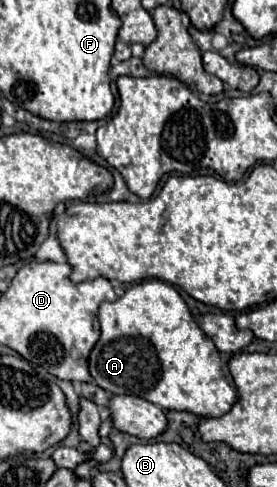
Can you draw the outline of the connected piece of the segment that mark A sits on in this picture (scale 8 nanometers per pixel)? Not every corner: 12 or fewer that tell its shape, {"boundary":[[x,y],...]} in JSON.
{"boundary":[[170,283],[102,303],[108,393],[222,417],[226,357]]}

